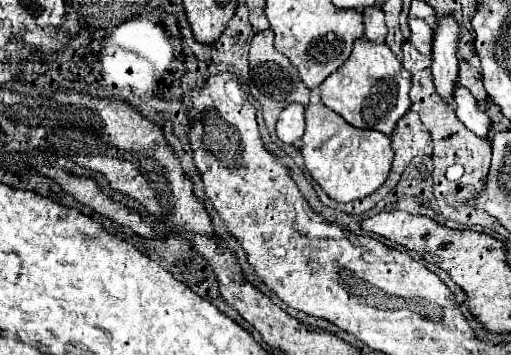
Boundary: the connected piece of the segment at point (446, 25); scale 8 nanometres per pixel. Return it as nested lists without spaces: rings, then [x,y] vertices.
[[[443,16],[435,28],[431,60],[433,60],[435,90],[447,104],[453,102],[453,92],[459,84],[457,44],[459,44],[459,26],[453,16]]]

